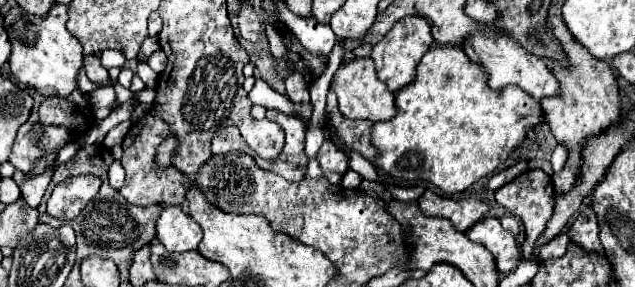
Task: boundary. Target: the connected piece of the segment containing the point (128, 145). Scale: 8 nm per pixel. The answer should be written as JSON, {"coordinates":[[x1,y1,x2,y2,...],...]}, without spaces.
{"coordinates":[[147,114,145,122,141,126,133,126,129,130,129,134,123,140,123,158,121,164,125,168,125,184,121,186,121,194,129,204,135,206,149,206,149,204,161,204,161,206,171,206,171,204,181,204,185,200,185,186,183,182,187,182,189,178,179,172,177,168,167,168,167,170,155,170,153,158,157,152,157,146,167,138,169,134,169,126,155,118,153,114]]}

